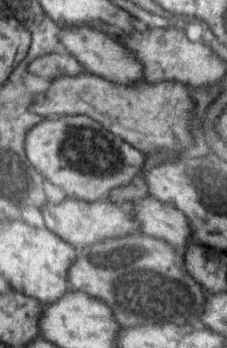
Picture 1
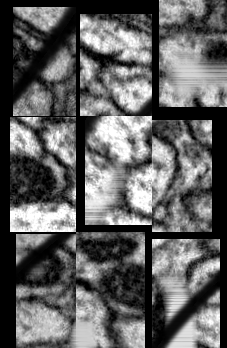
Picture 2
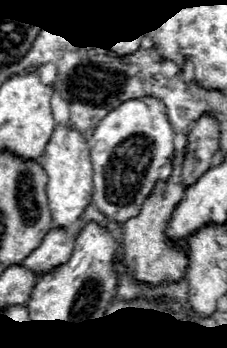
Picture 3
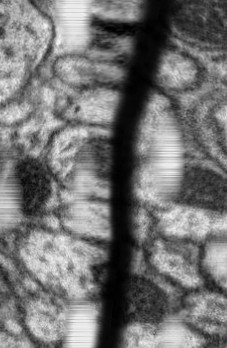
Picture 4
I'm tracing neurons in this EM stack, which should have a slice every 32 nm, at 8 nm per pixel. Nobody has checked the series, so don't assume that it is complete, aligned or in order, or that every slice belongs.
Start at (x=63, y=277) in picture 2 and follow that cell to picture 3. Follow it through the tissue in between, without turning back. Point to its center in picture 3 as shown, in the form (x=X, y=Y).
(x=133, y=145)

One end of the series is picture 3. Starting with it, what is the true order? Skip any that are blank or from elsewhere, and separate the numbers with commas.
3, 2, 4, 1

